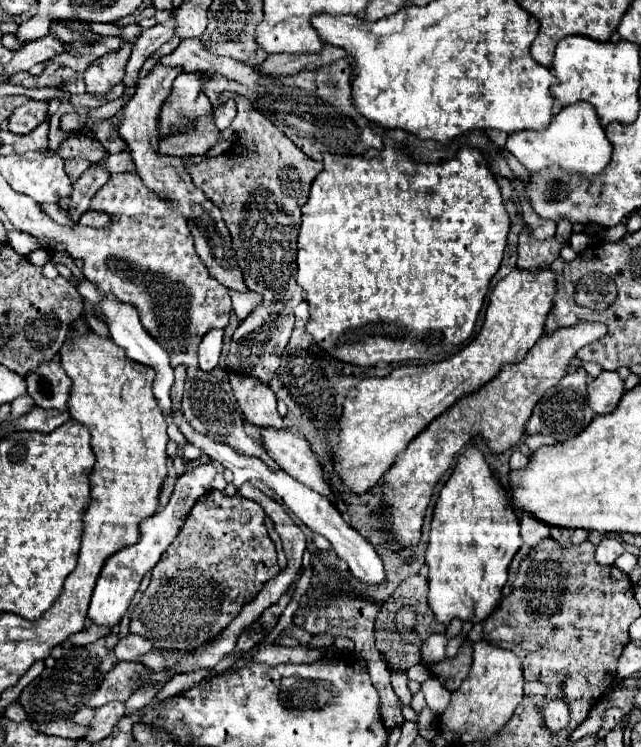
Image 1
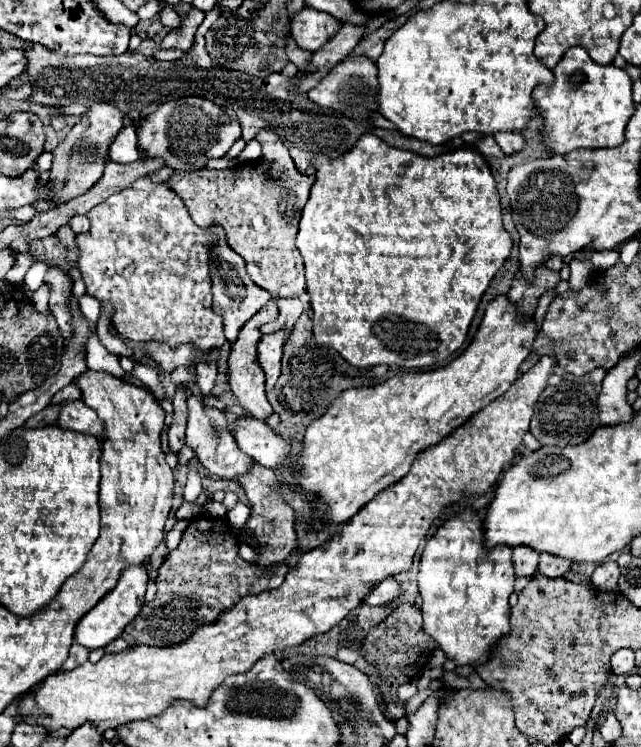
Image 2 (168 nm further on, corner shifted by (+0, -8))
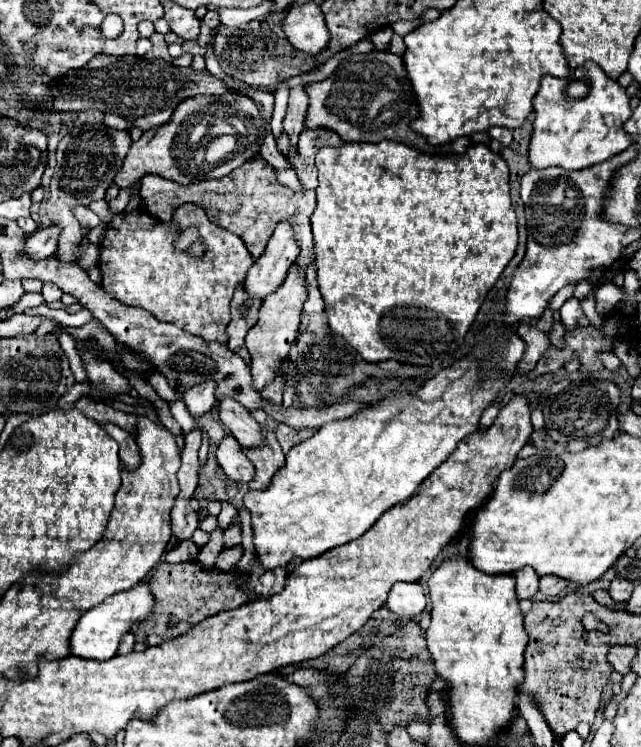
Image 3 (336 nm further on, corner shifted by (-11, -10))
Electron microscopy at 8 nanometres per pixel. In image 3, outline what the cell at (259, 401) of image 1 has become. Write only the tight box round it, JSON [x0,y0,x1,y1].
[246,266,308,390]

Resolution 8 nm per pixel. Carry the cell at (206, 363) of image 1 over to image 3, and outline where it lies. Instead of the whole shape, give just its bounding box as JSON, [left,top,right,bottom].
[182,382,216,418]

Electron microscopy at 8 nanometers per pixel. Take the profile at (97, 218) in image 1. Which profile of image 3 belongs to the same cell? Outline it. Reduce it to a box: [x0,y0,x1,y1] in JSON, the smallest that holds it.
[74,206,100,228]

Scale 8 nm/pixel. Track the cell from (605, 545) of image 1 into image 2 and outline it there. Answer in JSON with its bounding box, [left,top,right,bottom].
[591,562,619,590]

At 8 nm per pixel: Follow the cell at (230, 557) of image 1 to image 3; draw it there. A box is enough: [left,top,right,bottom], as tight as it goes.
[132,562,248,646]

